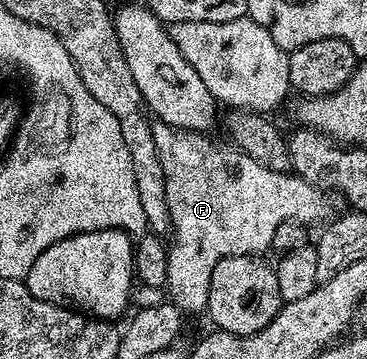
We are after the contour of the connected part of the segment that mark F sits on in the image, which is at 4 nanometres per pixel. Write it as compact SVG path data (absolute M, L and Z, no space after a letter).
M159 120L153 121L155 147L159 151L159 163L163 163L163 179L167 183L167 209L171 215L173 245L168 246L167 297L182 314L204 314L209 307L211 271L215 263L224 257L257 257L268 250L275 231L285 220L300 223L313 221L321 213L322 194L302 177L290 171L267 171L259 167L247 154L212 141L209 133L196 133L176 129Z

